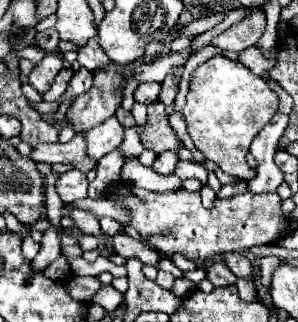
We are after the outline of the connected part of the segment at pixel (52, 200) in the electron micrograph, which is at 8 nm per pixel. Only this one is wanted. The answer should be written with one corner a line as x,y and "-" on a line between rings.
49,174
45,176
45,208
47,208
47,218
59,226
59,220
61,220
61,208
63,208
63,200
57,196
55,192
55,180
57,180
57,174

